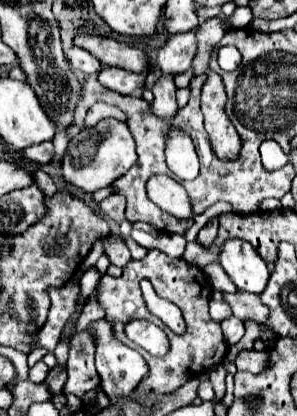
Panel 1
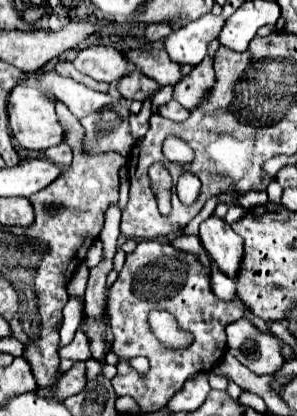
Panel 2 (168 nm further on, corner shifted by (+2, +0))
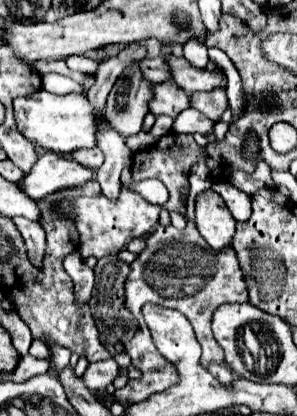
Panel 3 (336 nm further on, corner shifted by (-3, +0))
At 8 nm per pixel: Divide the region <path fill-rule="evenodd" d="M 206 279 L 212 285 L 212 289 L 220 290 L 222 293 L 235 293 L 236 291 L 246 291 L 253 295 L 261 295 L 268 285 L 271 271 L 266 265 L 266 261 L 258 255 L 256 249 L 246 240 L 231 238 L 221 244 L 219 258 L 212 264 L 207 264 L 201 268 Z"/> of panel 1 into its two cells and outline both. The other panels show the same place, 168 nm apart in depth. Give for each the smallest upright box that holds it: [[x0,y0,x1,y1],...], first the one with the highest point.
[[217,238,271,295],[201,261,238,293]]

